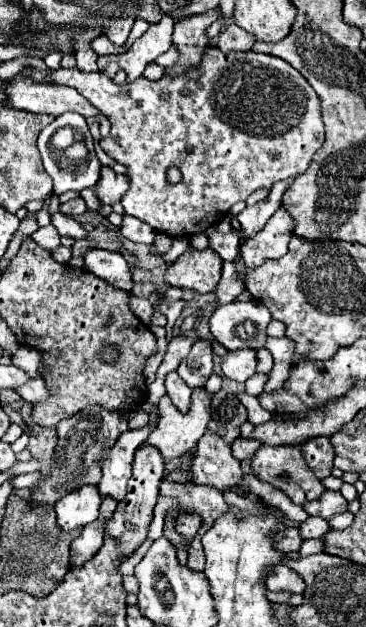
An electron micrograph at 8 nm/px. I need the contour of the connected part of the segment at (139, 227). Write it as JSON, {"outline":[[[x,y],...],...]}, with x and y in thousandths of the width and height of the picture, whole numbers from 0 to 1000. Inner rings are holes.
{"outline":[[[336,344],[336,357],[325,370],[336,380],[358,386],[385,386],[385,389],[418,389],[418,380],[423,380],[423,367],[363,344]]]}

